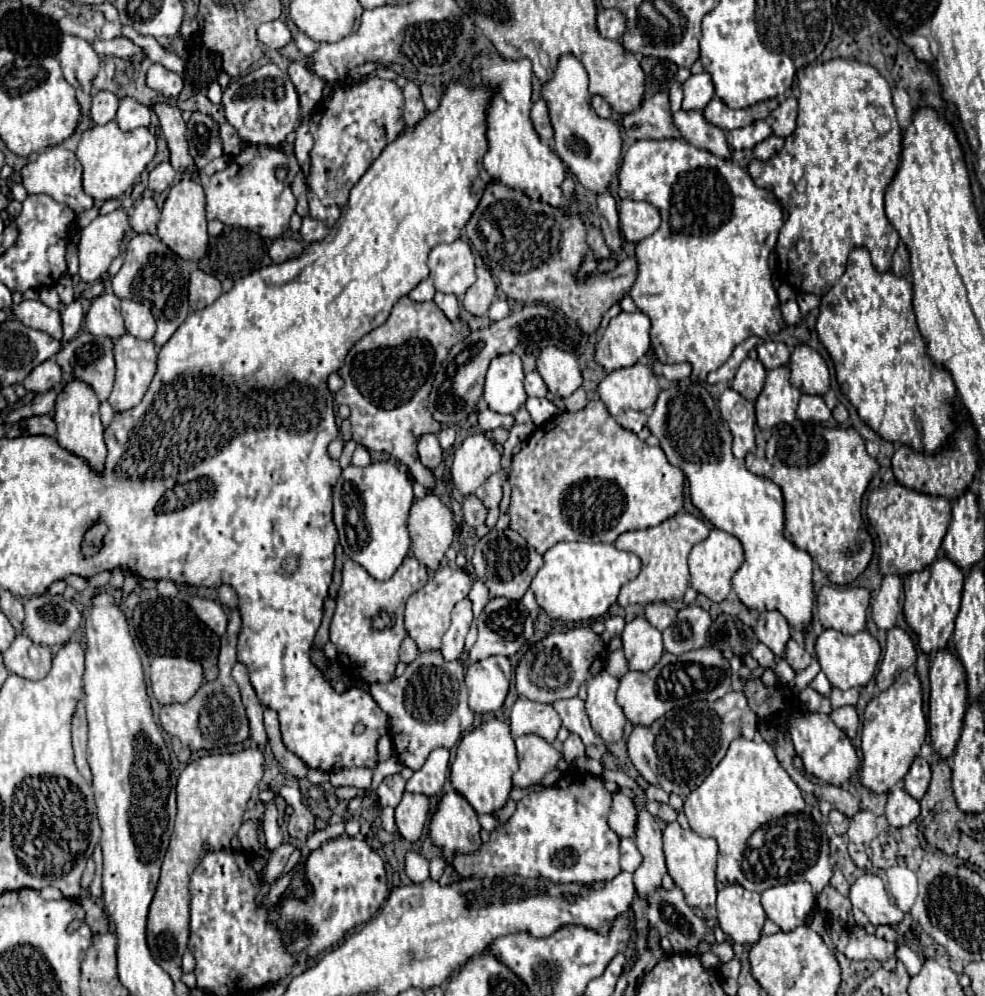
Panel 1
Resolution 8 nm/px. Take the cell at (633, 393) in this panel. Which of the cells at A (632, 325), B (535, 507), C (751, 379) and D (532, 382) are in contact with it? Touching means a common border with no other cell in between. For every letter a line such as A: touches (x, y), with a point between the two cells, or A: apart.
A: touches (625, 367)
B: touches (606, 409)
C: apart
D: apart

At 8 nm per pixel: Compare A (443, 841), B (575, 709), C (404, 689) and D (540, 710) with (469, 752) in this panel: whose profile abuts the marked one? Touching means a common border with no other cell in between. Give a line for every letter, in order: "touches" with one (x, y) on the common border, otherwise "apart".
A: touches (464, 798)
B: apart
C: touches (462, 737)
D: touches (510, 727)

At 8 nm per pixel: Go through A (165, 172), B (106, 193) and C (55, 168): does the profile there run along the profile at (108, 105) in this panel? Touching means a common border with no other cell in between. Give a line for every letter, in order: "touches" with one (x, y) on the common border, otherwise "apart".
A: apart
B: touches (104, 124)
C: apart

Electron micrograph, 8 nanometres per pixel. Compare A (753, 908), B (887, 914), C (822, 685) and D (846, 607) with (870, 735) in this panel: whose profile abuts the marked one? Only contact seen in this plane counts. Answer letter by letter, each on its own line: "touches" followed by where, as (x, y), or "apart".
A: apart
B: apart
C: apart
D: apart

